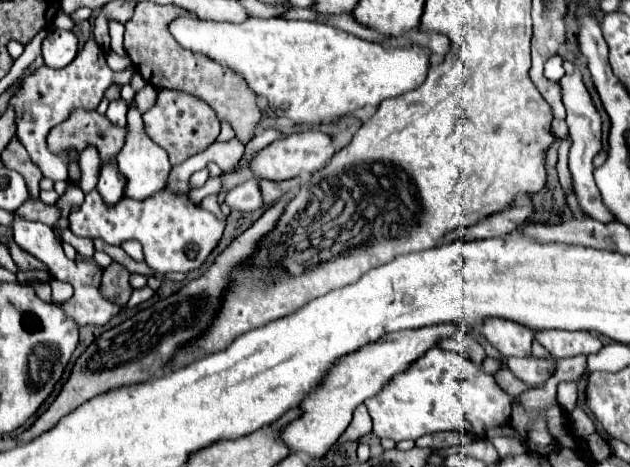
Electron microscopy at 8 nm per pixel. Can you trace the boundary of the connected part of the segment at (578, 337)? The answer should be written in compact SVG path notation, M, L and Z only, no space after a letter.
M539 331L537 341L557 359L597 353L603 343L589 331Z

